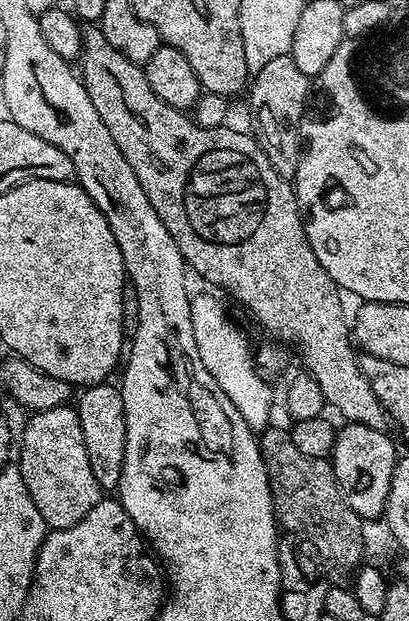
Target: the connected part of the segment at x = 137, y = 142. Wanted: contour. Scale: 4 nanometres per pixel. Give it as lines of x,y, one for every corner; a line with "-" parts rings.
83,27
81,64
80,79
88,90
88,98
92,98
92,106
96,106
96,114
104,118
104,126
116,138
116,146
120,146
124,158
128,158
128,166
136,170
136,178
140,178
152,210
160,214
160,222
168,226
168,234
180,246
187,269
235,296
276,339
302,348
301,367
320,382
320,394
324,394
331,409
335,408
343,416
343,421
389,433
390,415
376,394
372,394
372,386
358,365
352,324
342,305
343,293
328,270
320,266
320,258
312,254
293,183
272,170
272,162
268,162
253,135
225,126
205,128
194,123
183,109
168,106
152,90
143,65
124,58
104,38
101,27

